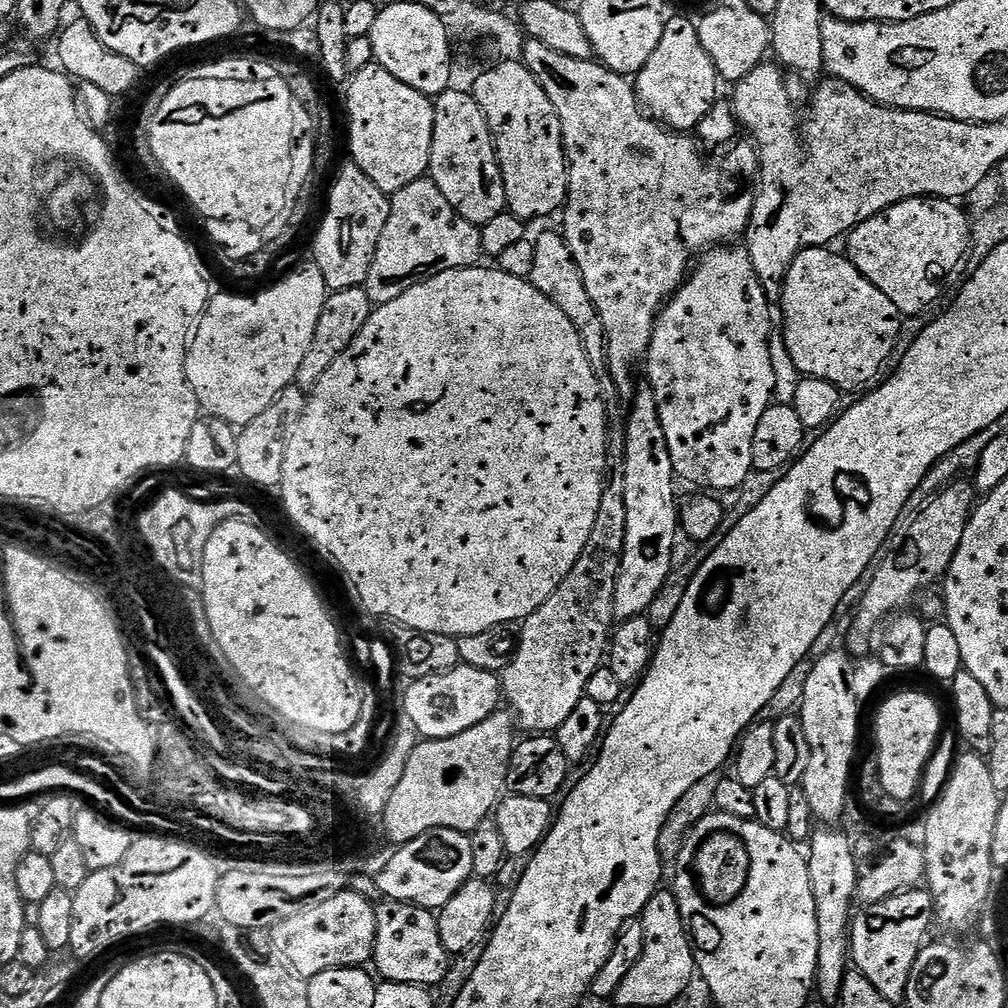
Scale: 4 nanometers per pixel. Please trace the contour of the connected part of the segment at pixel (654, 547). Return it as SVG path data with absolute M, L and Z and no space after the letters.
M647 386L637 387L631 397L632 409L628 412L628 425L622 431L624 442L624 500L622 507L626 510L626 530L624 531L624 549L620 555L620 569L614 586L614 602L612 614L617 621L629 620L635 616L643 616L654 598L662 590L668 576L674 572L672 567L672 547L678 536L678 499L676 488L672 485L674 473L670 462L670 450L666 446L666 434L662 430L662 422L658 414L658 406L654 402L652 389Z

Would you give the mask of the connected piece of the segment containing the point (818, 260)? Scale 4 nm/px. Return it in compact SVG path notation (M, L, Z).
M831 247L803 248L790 262L790 270L784 279L780 291L778 307L784 315L782 331L786 350L793 359L794 366L801 377L813 376L822 382L830 382L835 388L860 388L863 384L871 385L880 367L897 351L897 340L902 335L901 317L896 311L894 302L878 290L863 276L850 261L847 255L831 252Z

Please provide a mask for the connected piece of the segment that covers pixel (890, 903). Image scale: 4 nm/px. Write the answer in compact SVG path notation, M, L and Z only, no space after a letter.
M920 886L861 907L850 924L850 960L855 971L870 978L874 990L878 990L884 1000L899 1005L910 982L910 970L914 970L914 962L929 939L928 927L933 924L932 894Z

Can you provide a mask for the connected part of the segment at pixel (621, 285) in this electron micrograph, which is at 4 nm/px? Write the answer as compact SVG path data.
M537 40L525 41L522 63L534 74L542 90L546 90L546 98L550 98L554 106L562 130L564 157L568 163L568 198L562 209L562 235L600 319L606 376L628 398L634 392L632 375L648 355L652 326L660 309L688 279L698 254L709 248L731 245L747 233L754 199L748 180L757 179L758 152L751 143L737 143L723 153L721 160L707 164L691 135L665 128L640 107L629 77L619 76L595 59L570 58L542 46Z

